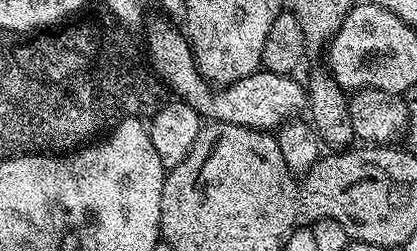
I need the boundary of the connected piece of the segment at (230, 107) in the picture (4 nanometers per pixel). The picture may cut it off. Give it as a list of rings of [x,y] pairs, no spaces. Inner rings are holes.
[[[164,27],[148,43],[147,58],[158,69],[163,86],[195,109],[205,120],[253,127],[259,131],[271,132],[285,126],[300,111],[308,106],[307,88],[289,75],[275,75],[266,70],[259,70],[250,77],[217,89],[205,79],[196,67],[192,47],[183,34],[172,27]],[[273,127],[273,128],[272,128]]]

